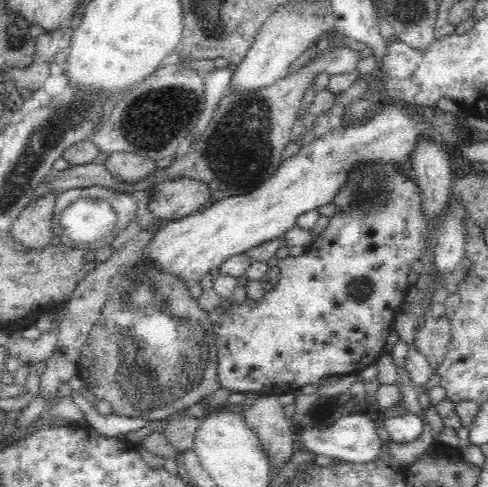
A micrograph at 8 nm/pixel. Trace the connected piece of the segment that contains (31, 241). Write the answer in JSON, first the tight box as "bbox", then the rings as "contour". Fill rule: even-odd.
{"bbox":[8,192,56,251],"contour":[[[50,192],[20,211],[8,232],[14,243],[22,245],[26,251],[43,251],[50,244],[50,238],[56,232],[52,222],[54,202],[56,196]]]}

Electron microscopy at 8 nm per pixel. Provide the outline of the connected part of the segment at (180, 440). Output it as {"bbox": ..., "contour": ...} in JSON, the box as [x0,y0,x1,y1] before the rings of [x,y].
{"bbox":[160,414,202,451],"contour":[[[173,414],[166,420],[168,424],[160,430],[178,451],[193,449],[197,428],[202,424],[201,418],[178,416]]]}

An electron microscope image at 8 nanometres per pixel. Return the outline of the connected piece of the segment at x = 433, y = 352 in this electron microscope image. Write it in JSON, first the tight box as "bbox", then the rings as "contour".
{"bbox":[416,316,451,369],"contour":[[[428,316],[424,326],[417,330],[416,349],[428,359],[432,369],[446,356],[451,340],[451,324],[451,319],[446,316],[438,318]]]}

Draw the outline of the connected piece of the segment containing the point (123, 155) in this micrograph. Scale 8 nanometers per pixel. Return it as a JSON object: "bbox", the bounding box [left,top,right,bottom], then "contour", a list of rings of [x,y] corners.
{"bbox":[105,152,158,182],"contour":[[[110,152],[105,167],[124,182],[138,182],[158,168],[156,160],[130,152]]]}

